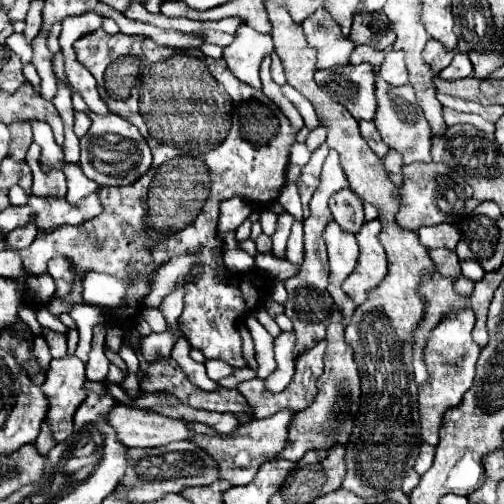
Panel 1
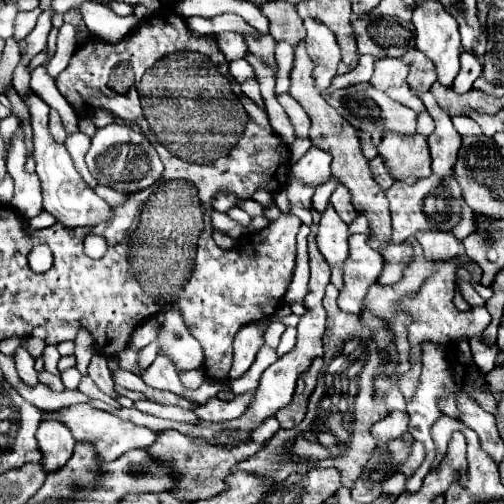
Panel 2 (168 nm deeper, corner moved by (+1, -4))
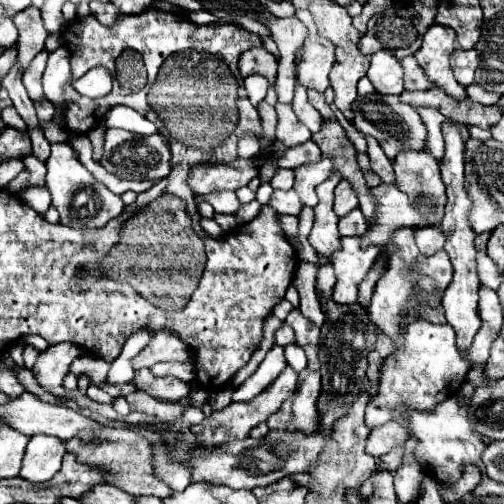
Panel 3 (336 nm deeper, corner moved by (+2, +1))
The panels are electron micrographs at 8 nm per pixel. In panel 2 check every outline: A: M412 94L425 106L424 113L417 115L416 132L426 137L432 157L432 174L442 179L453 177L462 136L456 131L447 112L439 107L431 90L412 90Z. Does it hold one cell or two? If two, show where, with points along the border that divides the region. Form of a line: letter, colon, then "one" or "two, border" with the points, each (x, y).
A: two, border (425, 109), (433, 122), (433, 129), (427, 137)

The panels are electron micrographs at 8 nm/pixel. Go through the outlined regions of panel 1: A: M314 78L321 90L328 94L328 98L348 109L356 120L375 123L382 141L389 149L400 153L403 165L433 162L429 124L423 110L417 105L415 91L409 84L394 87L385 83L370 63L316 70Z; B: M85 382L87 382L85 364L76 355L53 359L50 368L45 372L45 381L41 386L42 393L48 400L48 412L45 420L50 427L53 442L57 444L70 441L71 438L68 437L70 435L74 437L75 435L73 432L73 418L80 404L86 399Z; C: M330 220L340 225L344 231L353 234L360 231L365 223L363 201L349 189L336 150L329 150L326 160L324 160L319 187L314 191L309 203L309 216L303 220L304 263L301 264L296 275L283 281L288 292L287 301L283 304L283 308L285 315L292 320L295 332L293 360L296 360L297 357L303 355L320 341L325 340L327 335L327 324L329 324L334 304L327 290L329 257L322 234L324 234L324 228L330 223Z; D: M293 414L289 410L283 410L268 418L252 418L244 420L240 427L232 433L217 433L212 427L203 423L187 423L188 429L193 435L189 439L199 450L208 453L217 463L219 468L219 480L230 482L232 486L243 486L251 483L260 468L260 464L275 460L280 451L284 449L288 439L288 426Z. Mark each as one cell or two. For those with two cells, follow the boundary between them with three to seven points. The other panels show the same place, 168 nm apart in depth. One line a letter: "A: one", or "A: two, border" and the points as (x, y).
A: two, border (376, 73), (374, 80), (375, 97), (378, 107), (373, 121)
B: one
C: two, border (348, 188), (340, 188), (328, 200), (329, 211), (333, 219)
D: one

